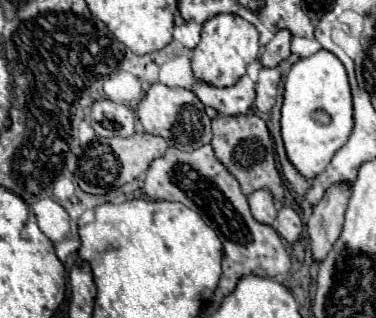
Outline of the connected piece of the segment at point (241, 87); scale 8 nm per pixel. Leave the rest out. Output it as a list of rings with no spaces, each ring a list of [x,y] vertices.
[[[242,76],[234,86],[230,88],[214,88],[204,82],[196,82],[192,86],[192,92],[206,104],[218,110],[218,114],[246,114],[254,106],[256,98],[256,84]]]

